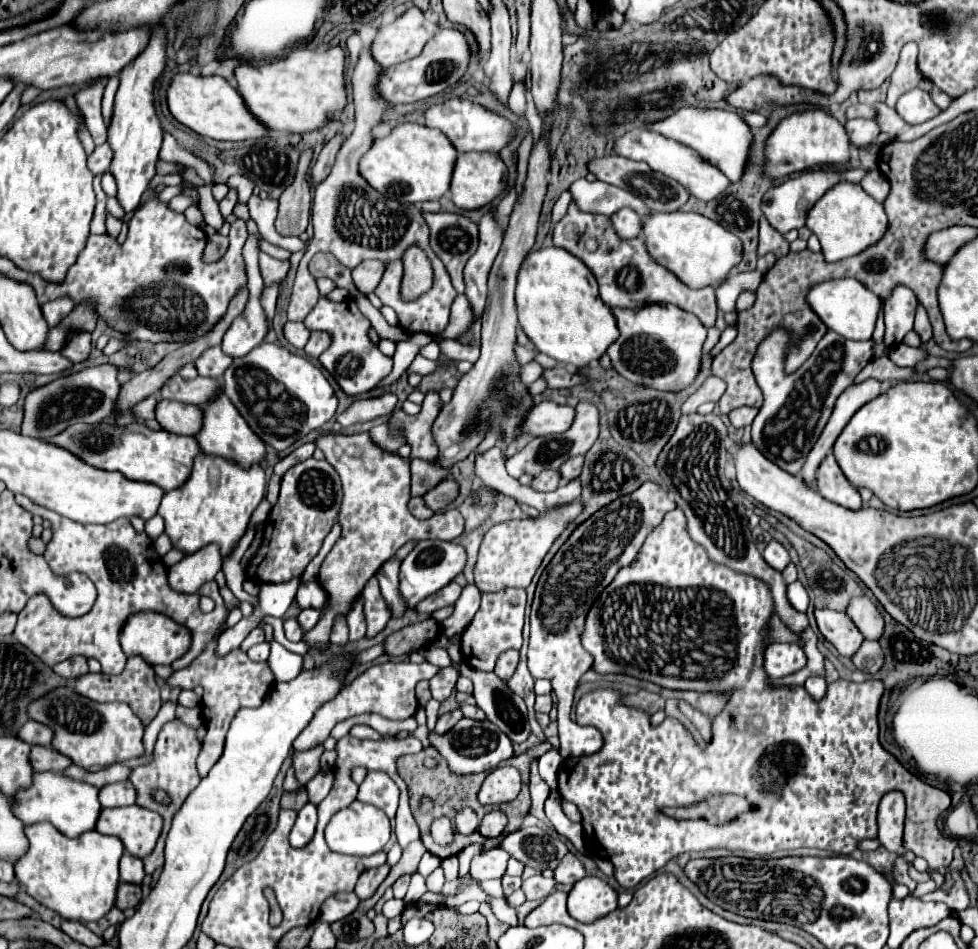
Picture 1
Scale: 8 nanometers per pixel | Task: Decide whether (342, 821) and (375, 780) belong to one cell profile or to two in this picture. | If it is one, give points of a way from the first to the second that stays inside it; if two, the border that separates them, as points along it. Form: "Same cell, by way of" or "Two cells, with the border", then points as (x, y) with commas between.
Two cells, with the border (357, 800), (363, 801), (364, 803), (371, 803), (372, 805), (375, 805), (378, 809), (384, 811), (384, 813), (386, 813), (386, 815), (391, 820)

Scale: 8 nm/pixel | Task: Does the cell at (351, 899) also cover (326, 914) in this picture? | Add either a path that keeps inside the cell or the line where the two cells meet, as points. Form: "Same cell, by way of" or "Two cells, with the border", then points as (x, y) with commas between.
Same cell, by way of (348, 906)

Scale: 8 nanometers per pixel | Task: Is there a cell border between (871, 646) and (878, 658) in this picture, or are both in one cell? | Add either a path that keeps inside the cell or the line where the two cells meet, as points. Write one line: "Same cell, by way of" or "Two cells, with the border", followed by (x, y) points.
Same cell, by way of (873, 652)

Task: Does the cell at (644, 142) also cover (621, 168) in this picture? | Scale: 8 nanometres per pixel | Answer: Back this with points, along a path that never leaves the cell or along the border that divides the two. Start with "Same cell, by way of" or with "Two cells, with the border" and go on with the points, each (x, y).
Two cells, with the border (611, 152), (617, 156), (624, 157), (624, 159), (641, 161), (648, 164), (653, 172), (662, 173), (662, 175), (680, 183), (691, 196)

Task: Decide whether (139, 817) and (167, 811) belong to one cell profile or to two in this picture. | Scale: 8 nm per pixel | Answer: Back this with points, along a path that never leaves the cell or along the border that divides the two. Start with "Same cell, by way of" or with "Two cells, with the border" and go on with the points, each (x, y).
Two cells, with the border (136, 804), (159, 813), (163, 819), (162, 834), (154, 850), (149, 856), (142, 859)

